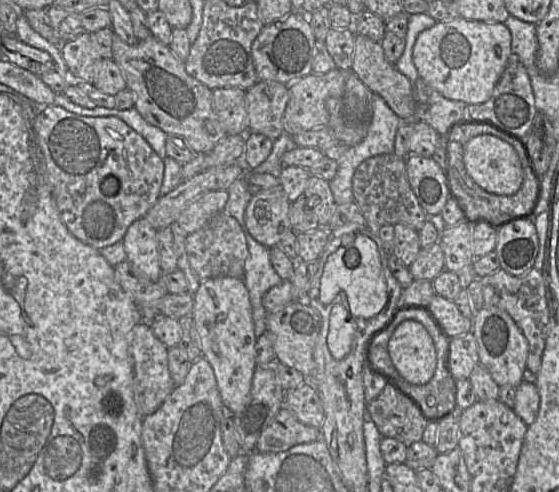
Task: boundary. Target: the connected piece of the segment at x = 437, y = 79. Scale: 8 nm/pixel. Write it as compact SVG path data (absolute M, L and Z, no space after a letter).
M457 17L437 22L422 31L413 46L412 60L419 78L445 98L482 104L492 95L512 53L511 33L504 23L487 23Z

